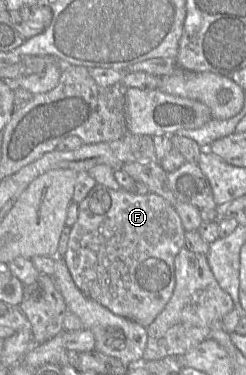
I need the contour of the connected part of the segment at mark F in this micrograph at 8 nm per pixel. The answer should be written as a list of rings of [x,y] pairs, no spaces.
[[[97,183],[78,204],[77,220],[71,227],[63,256],[76,286],[118,316],[149,326],[164,309],[175,287],[175,256],[184,247],[185,230],[176,209],[163,197],[148,192],[133,194]]]

